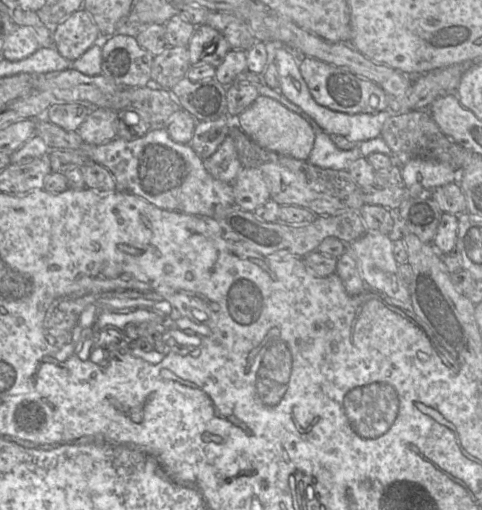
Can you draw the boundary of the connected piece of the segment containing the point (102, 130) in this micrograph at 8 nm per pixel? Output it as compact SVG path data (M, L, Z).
M93 108L76 130L85 143L101 145L117 137L114 110Z

